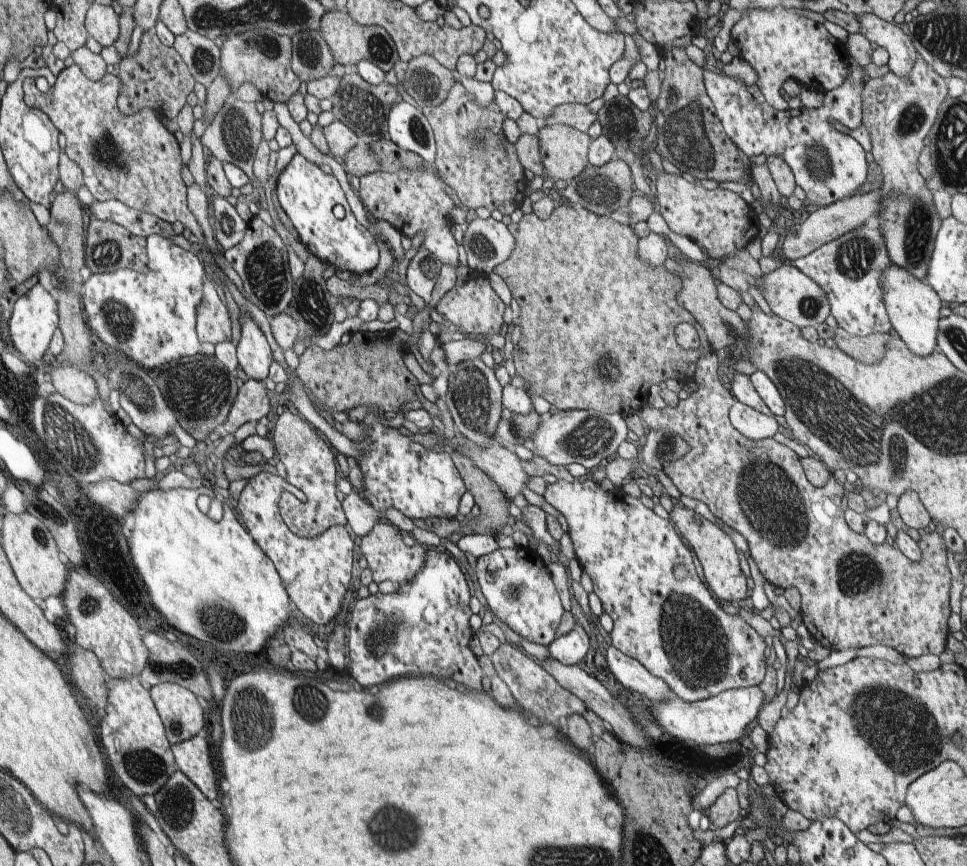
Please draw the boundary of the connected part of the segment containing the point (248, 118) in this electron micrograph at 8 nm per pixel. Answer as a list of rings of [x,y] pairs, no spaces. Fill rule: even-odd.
[[[229,99],[216,113],[211,125],[208,125],[201,136],[201,143],[210,150],[212,156],[223,163],[232,163],[239,166],[249,178],[252,178],[255,150],[262,139],[263,120],[262,115],[256,109],[256,103]]]

